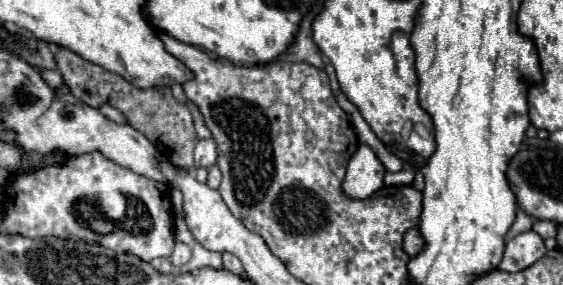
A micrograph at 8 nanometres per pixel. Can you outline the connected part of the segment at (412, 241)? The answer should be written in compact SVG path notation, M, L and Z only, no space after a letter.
M416 228L408 230L404 234L402 248L410 257L416 257L424 247L424 237L420 235L420 231Z

